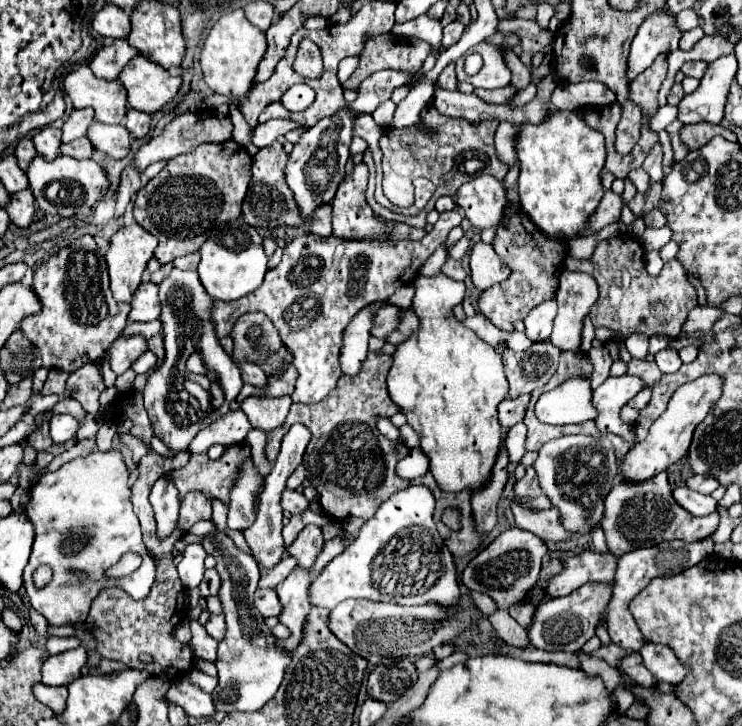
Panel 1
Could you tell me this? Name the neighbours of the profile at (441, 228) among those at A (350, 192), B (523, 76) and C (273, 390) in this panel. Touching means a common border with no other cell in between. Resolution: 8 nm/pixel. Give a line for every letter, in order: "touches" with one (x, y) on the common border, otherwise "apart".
A: touches (379, 240)
B: apart
C: touches (296, 378)

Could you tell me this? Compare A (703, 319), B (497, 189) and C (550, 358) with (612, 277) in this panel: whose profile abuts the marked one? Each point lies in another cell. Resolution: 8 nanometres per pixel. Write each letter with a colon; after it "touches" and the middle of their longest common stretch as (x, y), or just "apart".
A: touches (687, 318)
B: apart
C: apart

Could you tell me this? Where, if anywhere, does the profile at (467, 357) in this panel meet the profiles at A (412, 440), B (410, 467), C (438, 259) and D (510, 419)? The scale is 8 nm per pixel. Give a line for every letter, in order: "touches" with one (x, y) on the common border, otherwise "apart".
A: touches (414, 431)
B: touches (426, 457)
C: touches (430, 277)
D: touches (497, 415)

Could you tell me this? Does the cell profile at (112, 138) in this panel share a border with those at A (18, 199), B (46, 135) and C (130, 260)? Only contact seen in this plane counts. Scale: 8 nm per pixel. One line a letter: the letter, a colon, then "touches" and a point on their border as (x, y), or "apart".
A: apart
B: apart
C: apart

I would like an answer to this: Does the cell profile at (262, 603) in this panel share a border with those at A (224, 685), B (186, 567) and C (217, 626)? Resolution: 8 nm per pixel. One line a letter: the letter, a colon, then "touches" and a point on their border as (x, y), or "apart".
A: touches (257, 612)
B: apart
C: apart

